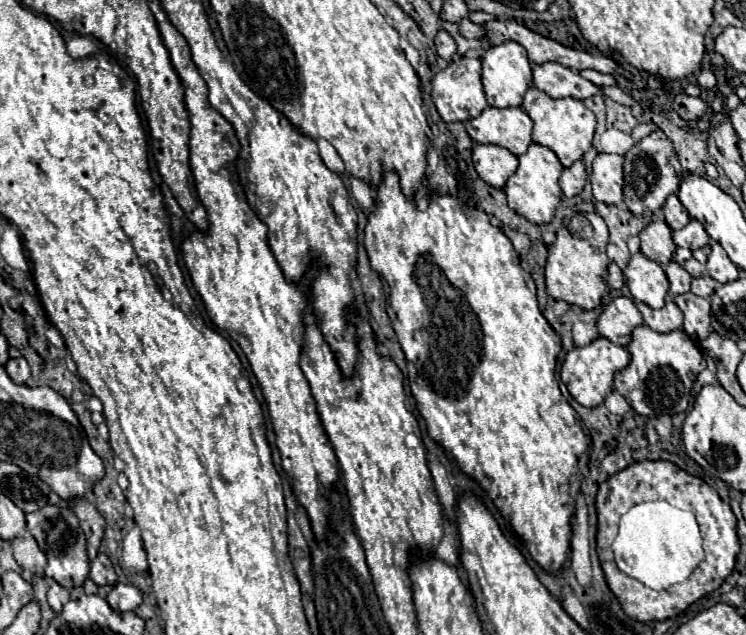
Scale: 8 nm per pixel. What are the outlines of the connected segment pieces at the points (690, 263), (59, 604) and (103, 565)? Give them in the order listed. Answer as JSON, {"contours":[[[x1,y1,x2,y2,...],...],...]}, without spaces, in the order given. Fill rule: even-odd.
{"contours":[[[688,259,688,261,680,261,680,265,692,275,692,277,704,277,706,275,706,269,704,265,700,265,696,259]],[[58,583,50,585,50,589,48,589,48,603,54,609,54,613,60,613,62,607,68,603,68,599,70,599,70,593,64,587,60,587]],[[98,553,98,557,92,561,92,567,90,567,90,579,92,579,98,587,104,587,104,585,116,585,116,573,114,573,114,567,112,567,110,559,108,559,104,553]]]}

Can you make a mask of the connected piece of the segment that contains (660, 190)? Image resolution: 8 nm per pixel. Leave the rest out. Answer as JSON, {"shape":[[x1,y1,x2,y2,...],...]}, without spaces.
{"shape":[[654,131,648,137,636,141,624,155,624,201,634,215,646,215,662,209,668,195,680,189,680,175,672,165,676,159,674,145,664,131]]}

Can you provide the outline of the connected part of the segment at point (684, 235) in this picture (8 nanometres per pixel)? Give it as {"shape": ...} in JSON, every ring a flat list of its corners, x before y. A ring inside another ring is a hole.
{"shape":[[690,219,688,227,674,231,674,243,678,247,686,247,690,251,696,251,696,249,708,245,708,241,710,241,708,233,704,231,704,227,696,219]]}

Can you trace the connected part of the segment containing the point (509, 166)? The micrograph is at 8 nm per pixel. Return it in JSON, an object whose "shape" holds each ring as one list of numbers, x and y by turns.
{"shape":[[476,145,472,161,478,175,492,187,502,189,518,167,518,157,500,145]]}

